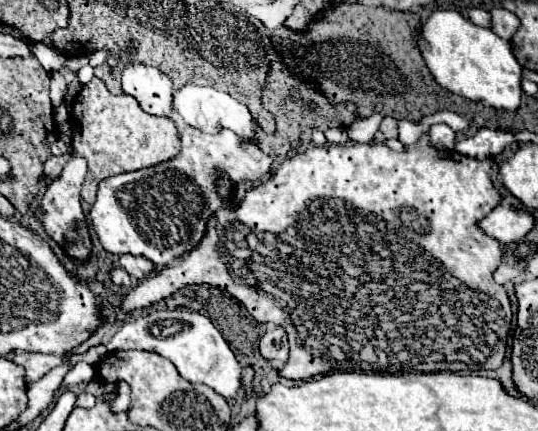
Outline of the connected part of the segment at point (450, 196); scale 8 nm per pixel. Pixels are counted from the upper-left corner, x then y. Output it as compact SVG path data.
M423 133L419 137L417 143L413 145L407 145L403 151L393 151L389 149L387 145L377 145L377 143L347 143L347 145L323 145L323 147L311 147L303 153L297 153L295 157L291 159L285 159L283 165L277 169L277 173L267 179L265 183L259 183L255 185L253 189L249 189L245 193L245 197L241 199L239 207L237 209L221 209L213 215L213 219L209 219L207 223L207 235L205 239L201 241L201 245L197 249L193 249L191 253L183 255L181 259L173 261L169 267L165 267L161 273L157 273L155 277L149 277L145 279L143 283L139 283L135 289L131 289L131 293L123 299L121 303L121 309L125 311L133 311L133 309L141 309L141 307L147 307L151 303L157 303L169 295L173 295L175 291L179 291L181 287L185 285L199 285L199 283L207 283L207 285L213 285L213 287L219 287L223 291L227 291L229 295L233 295L239 303L243 303L247 307L247 311L259 321L259 323L275 323L279 327L283 327L287 331L287 337L289 337L289 345L291 345L291 355L289 355L289 361L285 363L285 367L279 371L281 377L285 379L295 379L295 381L305 381L305 379L313 379L317 375L325 375L325 373L331 373L331 371L373 371L373 373L403 373L405 369L407 371L419 371L419 373L435 373L435 371L453 371L453 373L467 373L467 371L479 371L479 369L497 369L501 363L503 363L503 357L505 357L505 343L507 343L507 335L509 335L509 329L511 329L511 303L509 303L509 297L507 297L507 291L497 285L493 281L493 273L497 269L497 265L501 263L501 247L499 247L499 241L489 237L481 227L479 227L479 221L481 217L485 217L487 213L491 213L499 203L501 203L501 193L495 189L493 185L493 179L491 179L491 173L493 173L493 159L473 159L473 157L465 157L457 151L451 151L451 149L437 149L431 141L429 141L429 133Z

